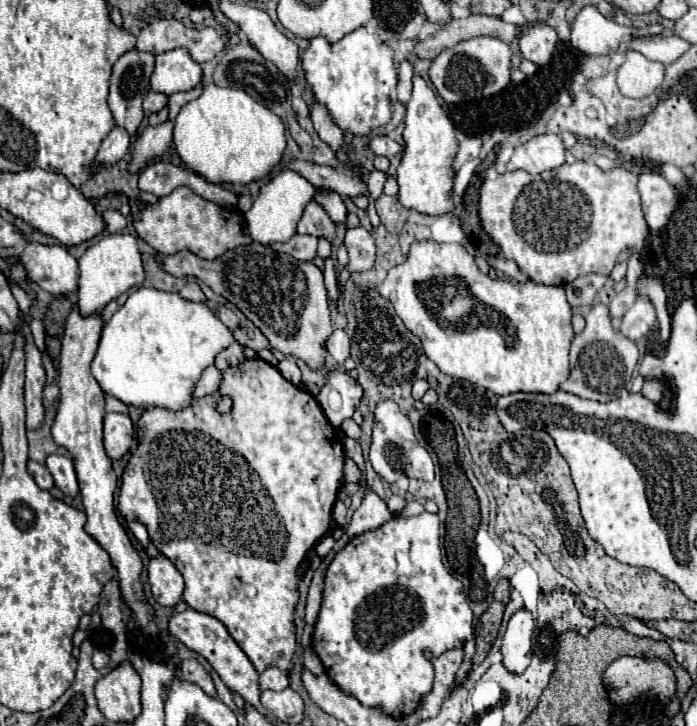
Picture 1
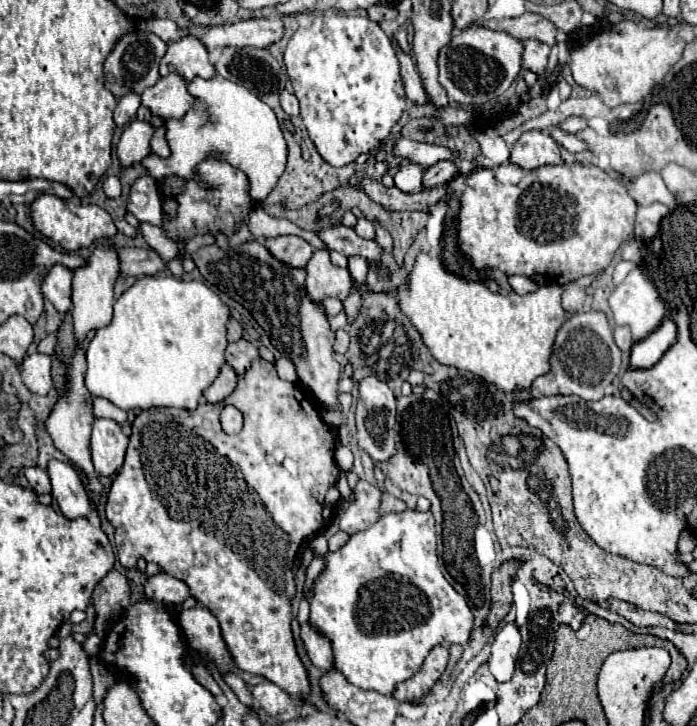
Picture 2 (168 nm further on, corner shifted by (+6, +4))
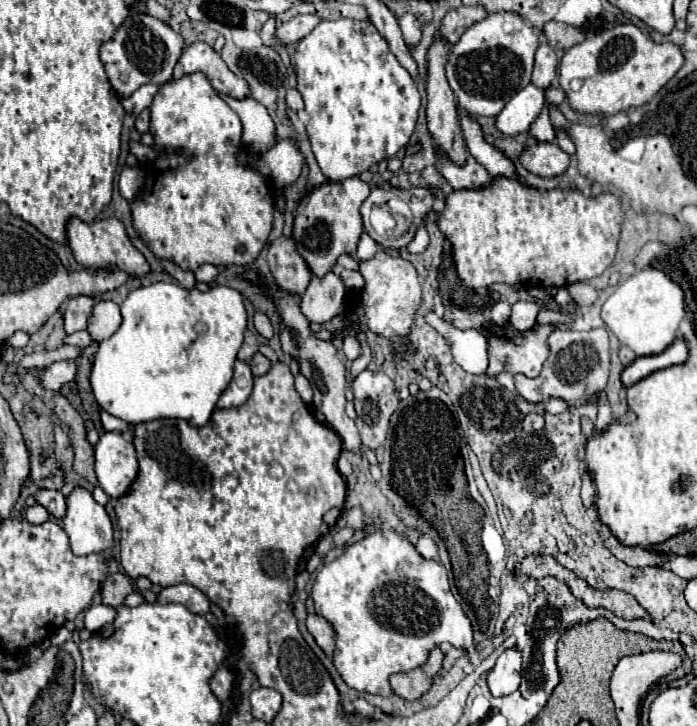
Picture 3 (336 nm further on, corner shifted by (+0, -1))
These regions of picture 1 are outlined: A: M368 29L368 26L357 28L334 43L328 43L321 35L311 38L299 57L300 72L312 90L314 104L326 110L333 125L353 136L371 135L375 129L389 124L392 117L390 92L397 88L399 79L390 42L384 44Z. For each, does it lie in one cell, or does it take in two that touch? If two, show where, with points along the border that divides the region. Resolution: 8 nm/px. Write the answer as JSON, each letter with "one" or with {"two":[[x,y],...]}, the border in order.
{"A":"one"}

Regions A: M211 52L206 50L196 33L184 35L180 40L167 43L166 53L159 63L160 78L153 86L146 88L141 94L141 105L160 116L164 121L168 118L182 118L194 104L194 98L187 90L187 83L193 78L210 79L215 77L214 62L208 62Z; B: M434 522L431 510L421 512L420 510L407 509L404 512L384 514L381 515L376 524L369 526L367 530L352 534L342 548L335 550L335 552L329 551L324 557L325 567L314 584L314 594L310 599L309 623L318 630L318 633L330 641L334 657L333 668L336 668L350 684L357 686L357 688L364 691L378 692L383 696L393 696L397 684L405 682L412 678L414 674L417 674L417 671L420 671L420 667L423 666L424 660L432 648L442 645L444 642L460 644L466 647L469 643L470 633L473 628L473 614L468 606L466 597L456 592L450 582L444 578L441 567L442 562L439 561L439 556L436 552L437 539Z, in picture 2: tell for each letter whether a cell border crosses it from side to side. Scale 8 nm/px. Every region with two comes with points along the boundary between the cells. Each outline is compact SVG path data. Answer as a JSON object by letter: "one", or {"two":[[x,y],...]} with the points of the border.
{"A":{"two":[[161,77],[173,71],[186,83]]},"B":"one"}

